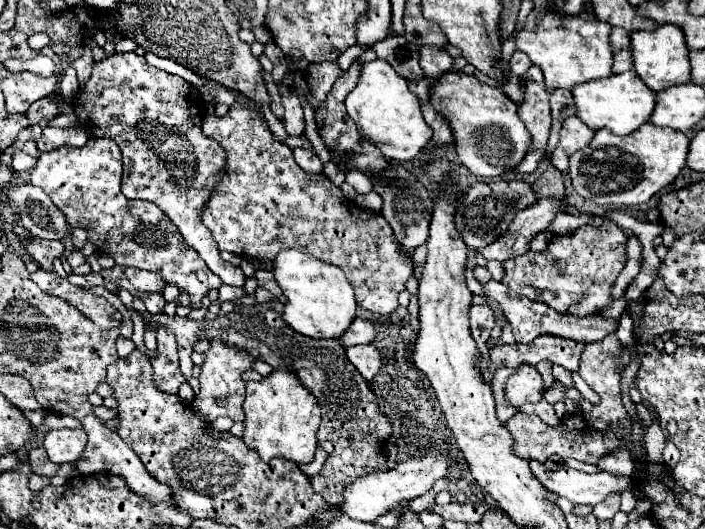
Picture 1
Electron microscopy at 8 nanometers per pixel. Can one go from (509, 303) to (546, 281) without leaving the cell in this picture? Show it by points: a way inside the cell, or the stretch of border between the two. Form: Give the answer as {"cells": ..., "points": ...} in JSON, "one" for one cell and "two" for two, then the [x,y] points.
{"cells":"two","points":[[502,281],[508,287],[508,290],[511,290],[511,293],[525,296],[530,300],[543,302],[546,306],[558,312],[558,314],[569,314]]}

